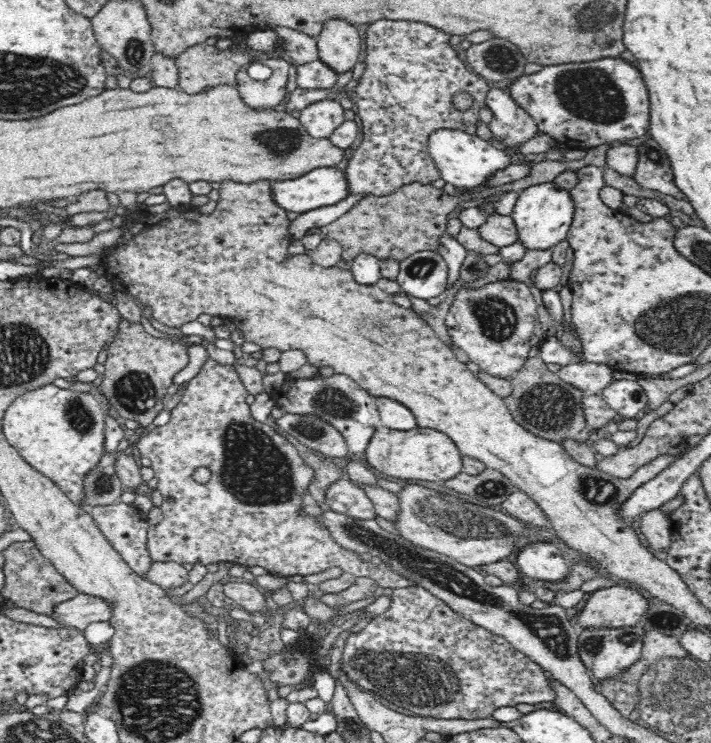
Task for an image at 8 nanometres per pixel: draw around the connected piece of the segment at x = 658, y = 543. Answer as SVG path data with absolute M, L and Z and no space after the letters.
M652 509L642 514L639 527L648 542L648 550L668 552L671 545L670 519L660 509Z

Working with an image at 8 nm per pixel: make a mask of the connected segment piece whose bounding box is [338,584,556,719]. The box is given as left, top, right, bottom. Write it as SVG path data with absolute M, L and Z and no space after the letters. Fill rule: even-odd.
M411 584L406 588L393 589L392 596L390 596L390 606L382 614L371 619L366 627L358 633L347 633L341 639L340 650L338 656L342 660L342 669L354 682L357 682L362 690L370 692L371 694L382 694L386 701L412 710L417 715L424 717L432 717L435 719L478 719L490 718L493 712L503 707L516 707L517 704L531 704L535 705L541 702L553 702L556 700L556 691L552 689L552 680L548 673L544 671L538 664L534 663L528 656L519 652L509 644L504 638L489 632L486 628L477 626L466 620L466 617L458 615L452 611L444 601L438 597L431 595L426 589Z

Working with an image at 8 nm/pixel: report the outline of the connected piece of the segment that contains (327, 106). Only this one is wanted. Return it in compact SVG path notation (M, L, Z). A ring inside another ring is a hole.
M332 99L309 104L300 111L300 123L304 130L314 138L329 138L344 120L344 107Z

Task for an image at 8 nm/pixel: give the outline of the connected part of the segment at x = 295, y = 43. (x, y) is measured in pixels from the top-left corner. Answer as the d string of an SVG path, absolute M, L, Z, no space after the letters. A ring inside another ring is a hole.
M274 27L273 30L284 41L283 53L290 56L295 65L319 60L316 37L286 27Z

